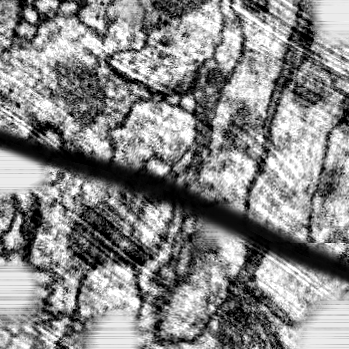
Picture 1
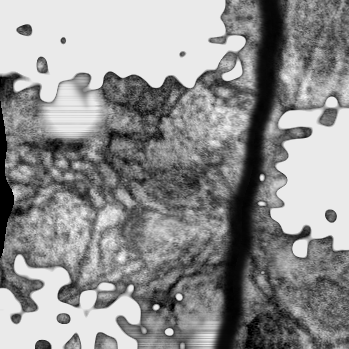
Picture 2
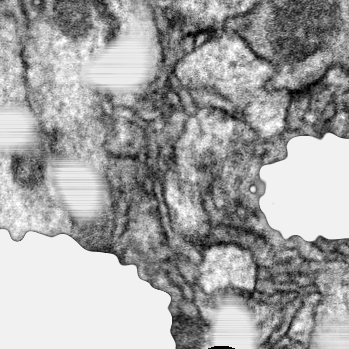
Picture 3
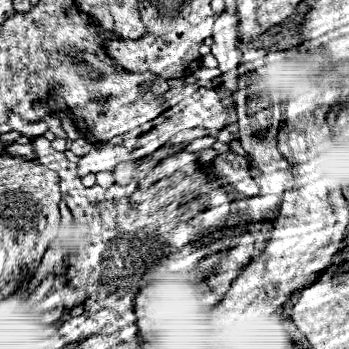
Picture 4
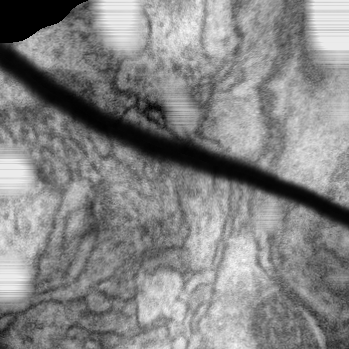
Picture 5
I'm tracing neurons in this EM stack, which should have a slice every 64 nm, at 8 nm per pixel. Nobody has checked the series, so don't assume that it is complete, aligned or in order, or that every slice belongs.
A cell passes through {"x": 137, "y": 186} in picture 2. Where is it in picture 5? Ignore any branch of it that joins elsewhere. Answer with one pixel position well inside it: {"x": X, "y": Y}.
{"x": 89, "y": 148}

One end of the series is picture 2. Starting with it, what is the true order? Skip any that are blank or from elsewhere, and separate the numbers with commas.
2, 5, 3, 1, 4

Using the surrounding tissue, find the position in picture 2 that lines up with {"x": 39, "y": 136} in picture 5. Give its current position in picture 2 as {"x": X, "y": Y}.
{"x": 71, "y": 162}

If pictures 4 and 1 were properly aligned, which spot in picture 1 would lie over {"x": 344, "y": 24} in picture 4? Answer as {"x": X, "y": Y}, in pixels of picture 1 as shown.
{"x": 332, "y": 54}

